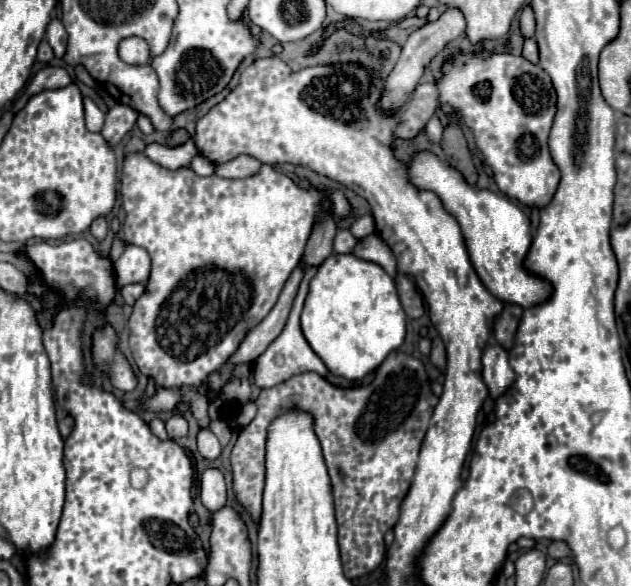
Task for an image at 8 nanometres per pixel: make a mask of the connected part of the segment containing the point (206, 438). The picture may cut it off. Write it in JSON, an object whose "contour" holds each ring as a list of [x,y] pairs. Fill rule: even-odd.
{"contour":[[[207,427],[199,429],[199,433],[197,433],[197,447],[199,447],[199,453],[205,459],[209,459],[209,461],[215,461],[221,455],[219,439]]]}

